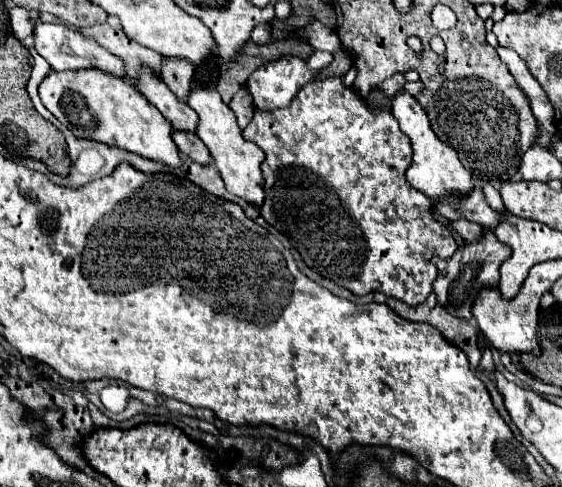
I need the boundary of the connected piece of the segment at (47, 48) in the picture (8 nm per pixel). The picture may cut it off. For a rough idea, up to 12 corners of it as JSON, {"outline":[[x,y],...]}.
{"outline":[[38,23],[36,51],[54,71],[100,69],[126,79],[120,57],[92,37]]}

